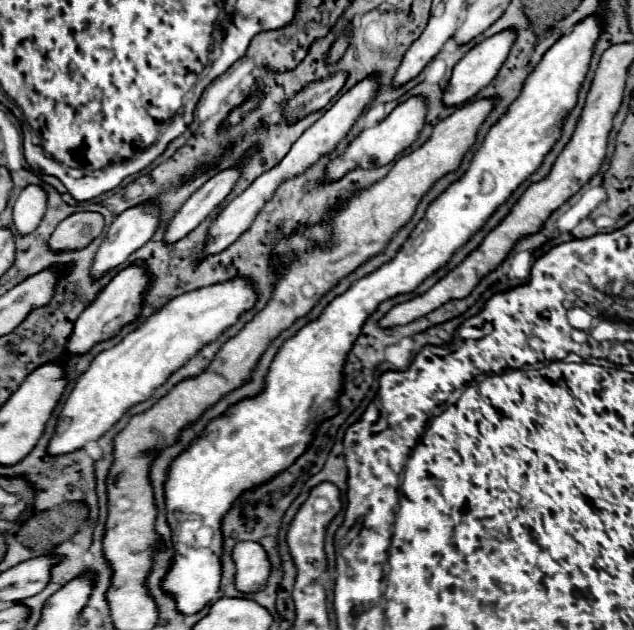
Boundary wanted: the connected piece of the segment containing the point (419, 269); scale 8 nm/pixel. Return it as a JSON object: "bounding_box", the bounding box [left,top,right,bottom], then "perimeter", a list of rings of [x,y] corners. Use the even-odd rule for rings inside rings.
{"bounding_box":[160,16,602,614],"perimeter":[[[598,16],[584,18],[580,24],[576,24],[572,28],[570,34],[562,36],[544,54],[544,60],[540,60],[540,64],[532,70],[532,76],[528,76],[528,80],[524,82],[524,88],[522,88],[520,96],[510,104],[510,108],[504,112],[504,116],[488,130],[484,142],[480,144],[474,158],[470,160],[470,166],[464,172],[464,176],[460,180],[452,182],[438,198],[434,198],[430,202],[424,218],[416,224],[416,228],[412,230],[408,240],[402,244],[398,254],[390,262],[376,268],[374,272],[356,280],[344,294],[336,296],[316,320],[308,322],[294,336],[284,340],[284,344],[276,352],[276,356],[270,364],[270,370],[264,378],[264,388],[256,396],[240,400],[238,404],[228,408],[228,412],[210,420],[208,426],[204,428],[204,432],[198,438],[194,438],[182,454],[178,454],[172,460],[172,464],[168,468],[166,482],[164,482],[164,500],[166,500],[166,520],[168,520],[168,526],[172,528],[172,536],[174,536],[172,538],[174,560],[170,564],[170,570],[162,576],[160,588],[162,588],[164,594],[170,594],[174,598],[176,610],[180,614],[196,614],[218,592],[218,586],[220,586],[220,554],[222,554],[220,526],[222,526],[222,516],[230,510],[232,502],[244,490],[254,488],[254,486],[270,480],[272,476],[276,476],[284,468],[288,468],[302,452],[306,452],[316,426],[326,416],[334,416],[338,412],[336,398],[338,398],[338,390],[342,388],[342,378],[340,376],[342,376],[342,368],[344,368],[344,362],[346,362],[346,354],[352,348],[354,340],[360,336],[360,328],[366,322],[366,318],[386,298],[416,290],[416,286],[422,284],[424,278],[428,278],[432,272],[442,268],[452,258],[452,254],[460,246],[464,246],[470,240],[470,236],[476,234],[486,224],[486,220],[492,216],[492,212],[500,204],[504,204],[508,200],[508,196],[530,174],[534,174],[538,170],[544,156],[550,152],[552,144],[560,138],[560,130],[562,130],[562,124],[564,124],[566,116],[576,106],[578,90],[580,90],[580,86],[584,82],[584,76],[588,72],[594,42],[598,40],[598,36],[602,32],[600,22],[602,20]],[[198,530],[208,532],[206,536],[202,536],[204,540],[200,544],[196,542]]]}

